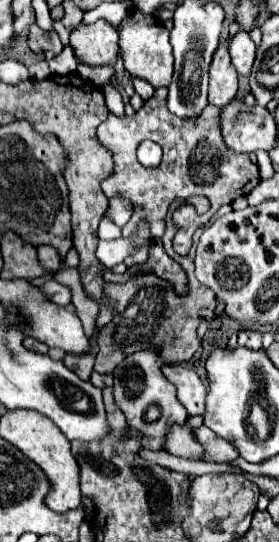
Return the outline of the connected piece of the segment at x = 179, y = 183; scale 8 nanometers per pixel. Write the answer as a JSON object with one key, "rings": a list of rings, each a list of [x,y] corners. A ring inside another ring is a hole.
{"rings":[[[157,88],[155,94],[149,100],[145,100],[143,108],[137,110],[133,116],[109,114],[109,118],[97,128],[97,138],[107,150],[113,152],[113,172],[111,172],[109,178],[105,178],[101,182],[103,194],[107,198],[125,196],[135,206],[135,212],[133,212],[129,224],[123,226],[123,236],[125,238],[129,238],[131,232],[137,228],[137,224],[143,218],[147,218],[153,238],[160,239],[163,232],[165,232],[165,214],[169,210],[169,204],[173,204],[173,200],[177,200],[177,198],[185,200],[189,196],[203,194],[203,196],[207,196],[211,200],[211,216],[213,216],[223,204],[231,204],[235,198],[247,196],[259,184],[259,168],[257,168],[257,164],[253,164],[247,154],[237,154],[237,152],[233,152],[233,150],[229,150],[225,146],[225,142],[221,138],[221,132],[219,132],[219,108],[207,104],[203,114],[199,114],[199,118],[175,118],[175,114],[171,114],[167,110],[167,88]],[[143,140],[155,140],[163,148],[163,160],[161,160],[159,166],[145,168],[137,160],[135,152],[137,152],[137,146]]]}

